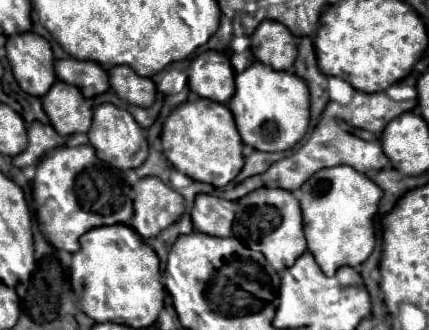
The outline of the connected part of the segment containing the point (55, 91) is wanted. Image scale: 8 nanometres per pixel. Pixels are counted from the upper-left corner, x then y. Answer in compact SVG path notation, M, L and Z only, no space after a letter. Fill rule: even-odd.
M57 81L43 97L43 111L59 135L87 133L91 127L91 103L77 87Z

